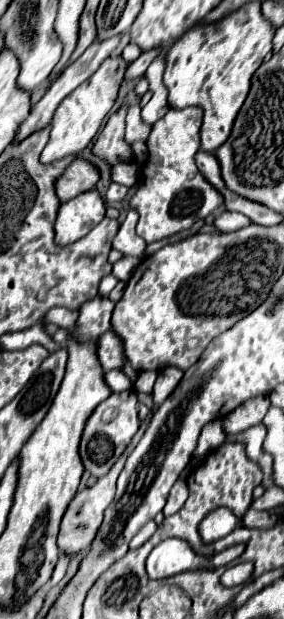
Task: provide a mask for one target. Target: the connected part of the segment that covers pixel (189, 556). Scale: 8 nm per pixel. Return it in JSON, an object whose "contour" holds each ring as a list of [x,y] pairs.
{"contour":[[[165,539],[161,541],[149,555],[147,559],[147,575],[149,579],[165,579],[177,573],[183,573],[187,569],[197,569],[197,567],[219,567],[219,565],[227,565],[229,561],[233,561],[235,557],[239,557],[243,553],[243,545],[233,545],[221,553],[217,553],[211,559],[203,559],[197,557],[191,547],[177,539]]]}

